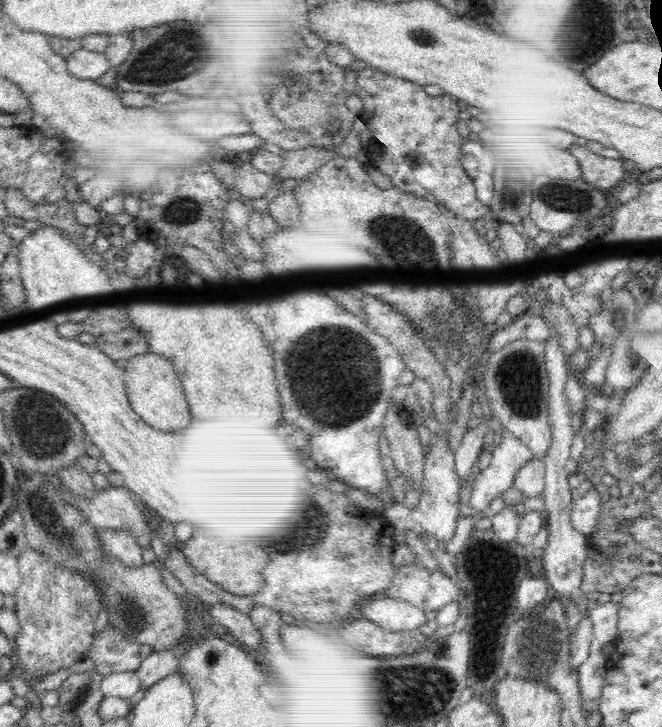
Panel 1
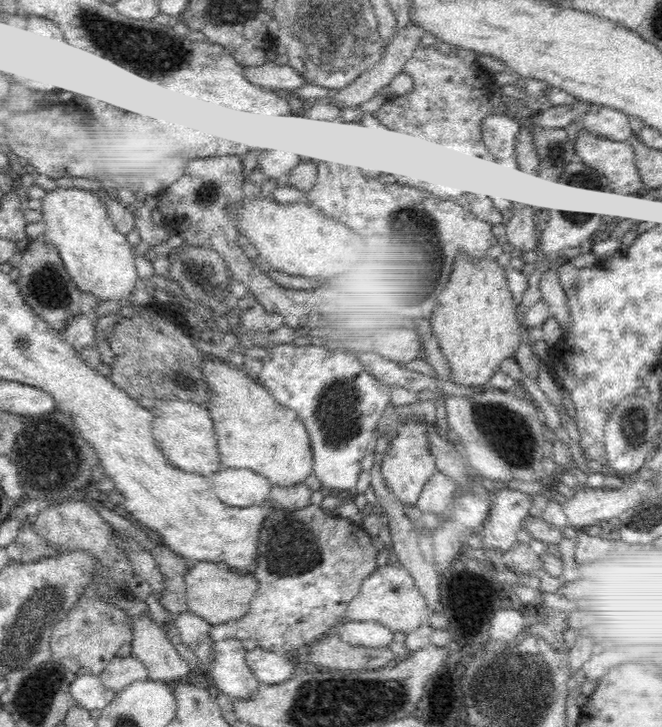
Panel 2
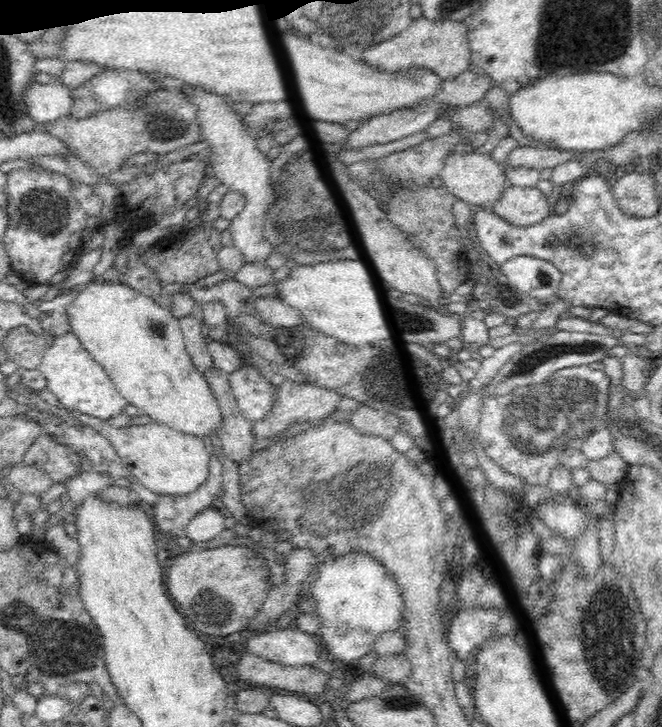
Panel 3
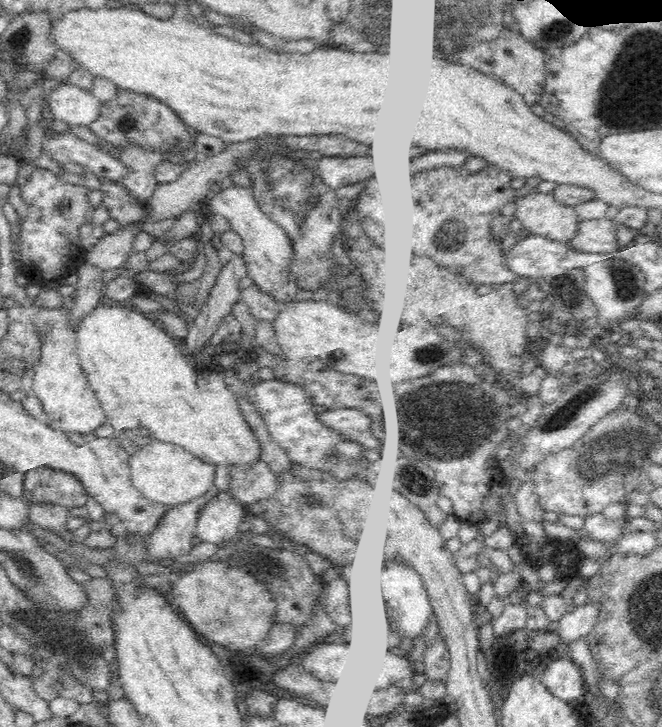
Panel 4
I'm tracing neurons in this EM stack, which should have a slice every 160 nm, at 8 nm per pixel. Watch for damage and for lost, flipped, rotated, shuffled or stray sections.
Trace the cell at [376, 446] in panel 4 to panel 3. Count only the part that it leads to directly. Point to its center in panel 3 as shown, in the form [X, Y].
[295, 404]

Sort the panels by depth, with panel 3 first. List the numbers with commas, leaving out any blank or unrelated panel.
3, 4, 1, 2

